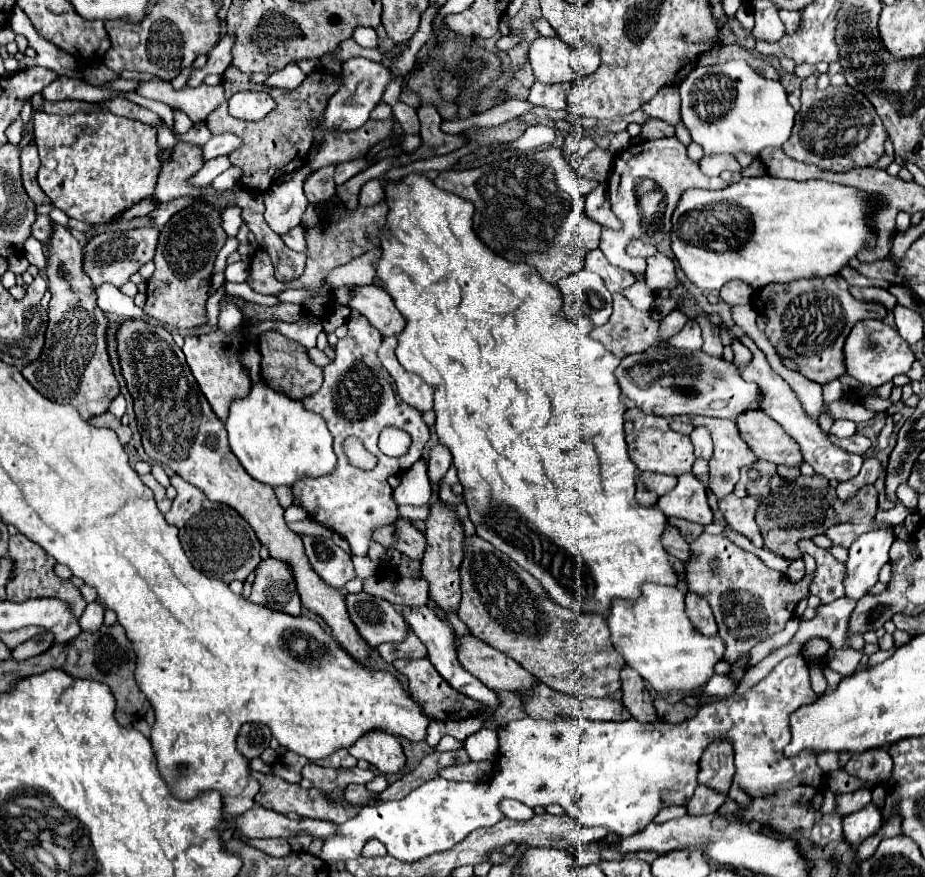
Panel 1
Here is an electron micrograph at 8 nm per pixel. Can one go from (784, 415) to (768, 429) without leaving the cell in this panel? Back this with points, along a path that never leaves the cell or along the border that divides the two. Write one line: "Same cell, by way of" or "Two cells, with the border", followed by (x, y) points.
Two cells, with the border (761, 409), (762, 412), (765, 412), (770, 418), (778, 422), (800, 445), (805, 461)

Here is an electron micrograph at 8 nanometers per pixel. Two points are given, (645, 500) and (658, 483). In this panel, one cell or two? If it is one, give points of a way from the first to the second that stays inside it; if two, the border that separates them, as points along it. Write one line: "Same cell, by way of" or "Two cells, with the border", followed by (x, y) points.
Two cells, with the border (638, 478), (642, 482), (644, 482), (644, 484), (647, 486), (647, 489), (650, 489), (652, 492), (654, 492), (654, 494), (657, 494), (659, 497)

